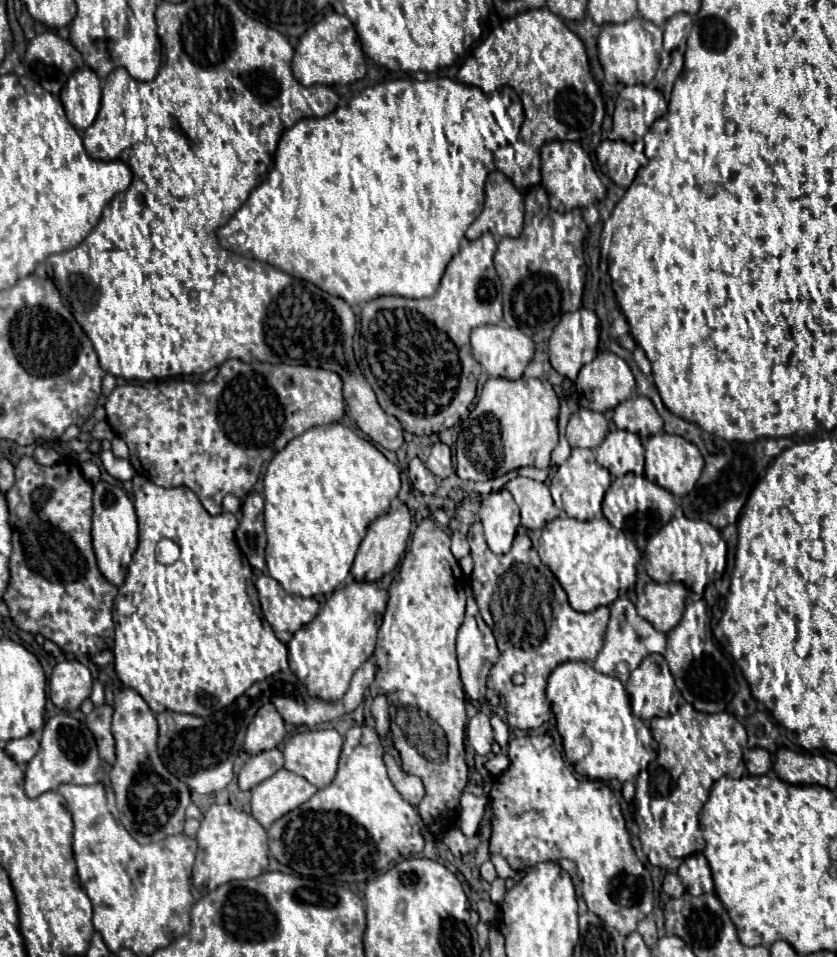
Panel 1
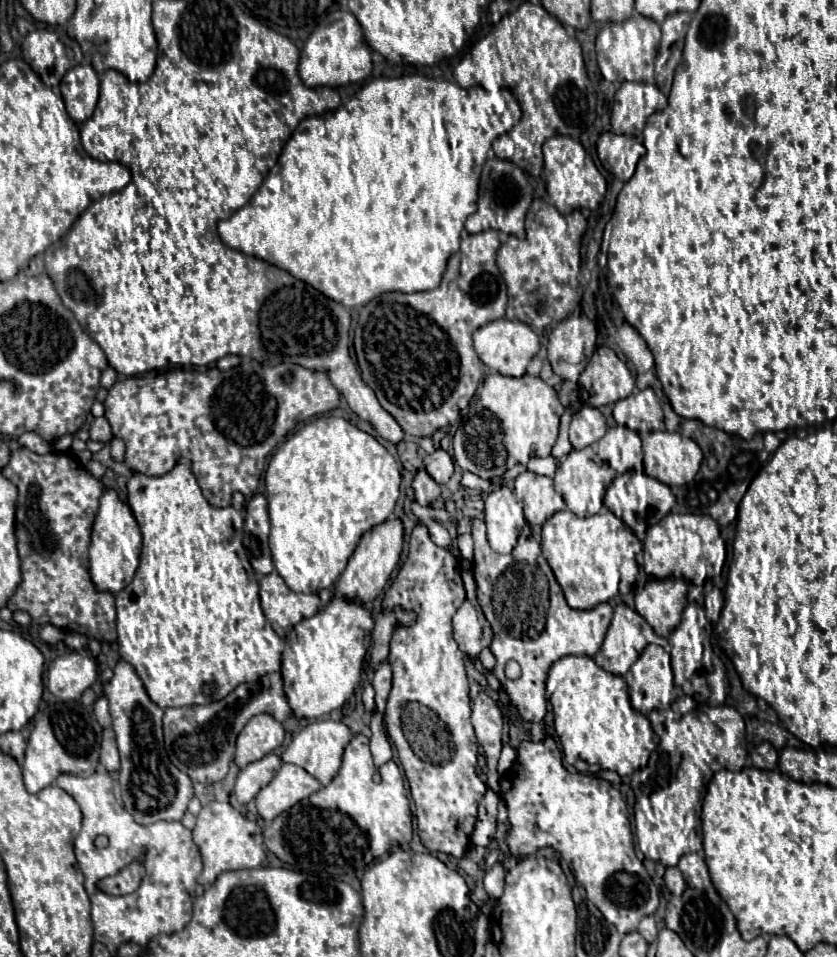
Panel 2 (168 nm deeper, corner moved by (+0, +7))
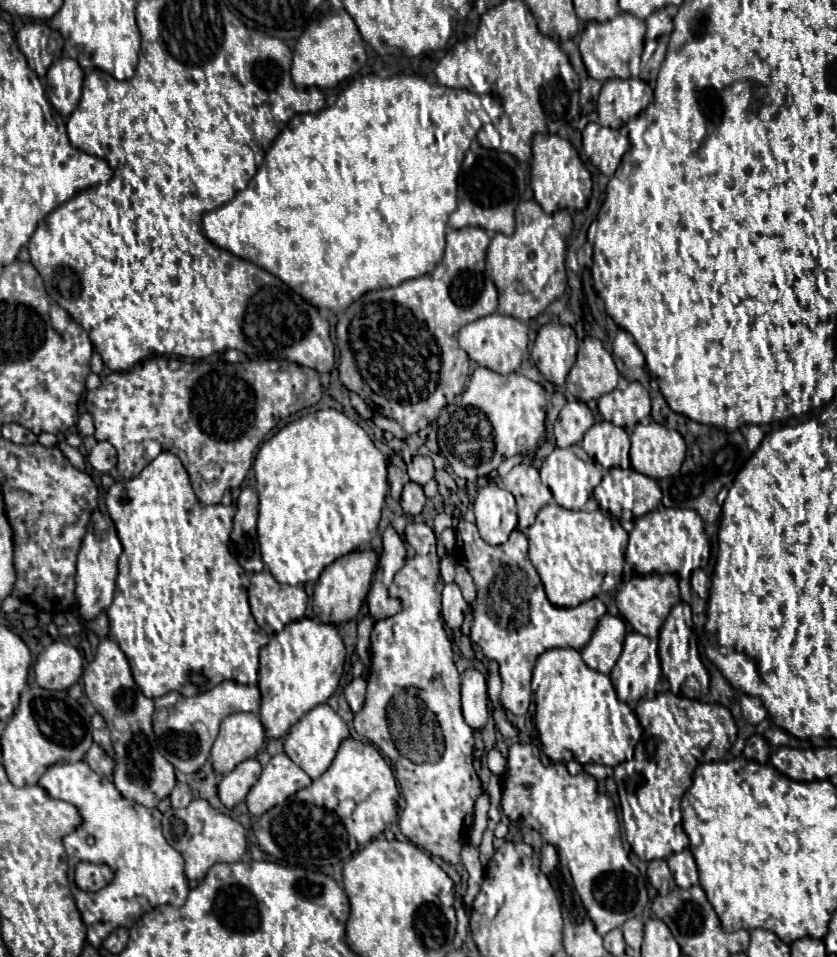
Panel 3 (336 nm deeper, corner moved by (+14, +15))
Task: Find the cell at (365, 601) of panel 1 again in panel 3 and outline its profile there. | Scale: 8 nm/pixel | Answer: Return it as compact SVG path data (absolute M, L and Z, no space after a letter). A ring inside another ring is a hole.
M304 617L298 621L288 623L282 631L272 635L270 642L260 651L258 685L262 693L262 705L260 705L260 719L264 721L266 735L268 737L284 737L288 729L312 707L326 703L328 697L336 691L340 677L344 673L344 659L346 659L346 647L338 633L336 625L320 621L314 617Z

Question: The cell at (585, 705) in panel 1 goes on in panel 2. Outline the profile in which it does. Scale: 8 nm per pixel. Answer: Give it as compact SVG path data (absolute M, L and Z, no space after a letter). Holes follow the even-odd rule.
M572 655L558 659L550 673L558 681L550 703L554 709L556 735L560 737L566 763L580 771L586 771L588 765L616 771L618 775L632 775L647 765L658 745L658 737L649 720L632 708L628 687L622 677L604 671L592 657Z

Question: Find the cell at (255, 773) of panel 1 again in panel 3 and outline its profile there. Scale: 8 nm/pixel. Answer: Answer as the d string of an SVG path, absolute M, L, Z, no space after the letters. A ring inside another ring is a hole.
M246 759L240 765L234 767L234 771L226 773L218 785L218 797L226 807L234 807L238 805L246 793L250 791L250 787L258 781L262 773L262 765L258 763L258 759Z

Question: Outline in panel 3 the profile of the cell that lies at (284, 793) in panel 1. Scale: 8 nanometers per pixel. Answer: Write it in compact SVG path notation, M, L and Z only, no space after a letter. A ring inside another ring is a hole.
M278 753L264 767L256 785L248 791L248 811L260 817L270 807L284 803L290 795L294 795L298 789L308 787L310 783L312 779L296 763L292 763L286 753Z

